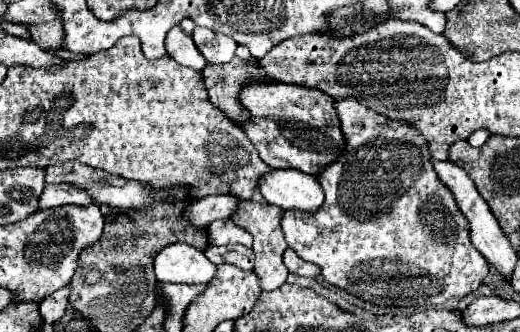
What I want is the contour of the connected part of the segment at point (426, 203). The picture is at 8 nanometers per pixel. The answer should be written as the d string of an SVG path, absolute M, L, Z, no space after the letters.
M348 97L348 99L340 99L336 101L336 113L340 119L340 129L344 133L344 145L346 149L342 151L344 155L340 155L334 163L326 165L318 175L318 183L326 193L324 205L318 211L298 211L298 209L288 209L282 215L282 231L286 235L286 243L290 249L294 249L298 253L298 257L302 257L304 261L310 261L314 265L320 267L320 275L324 277L326 283L344 289L346 293L360 297L362 301L380 305L380 307L416 307L416 309L436 309L444 303L448 303L450 299L462 299L470 293L474 293L480 283L484 281L484 277L488 275L488 261L472 247L470 239L468 239L468 223L466 219L460 215L460 209L456 207L450 191L440 183L440 179L436 179L436 173L432 171L430 165L430 155L428 155L428 145L424 143L424 137L418 135L418 131L412 131L412 127L408 127L406 123L400 121L392 121L392 119L384 119L382 115L376 115L376 111L360 105L356 99Z

